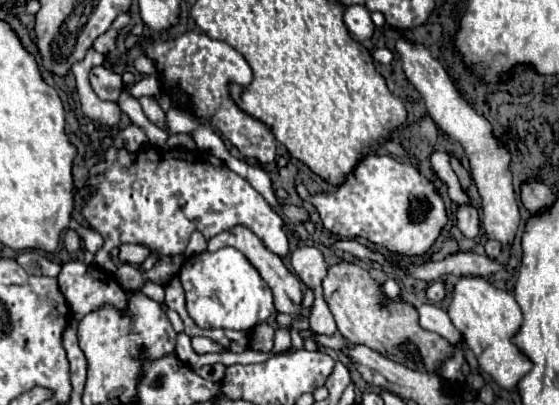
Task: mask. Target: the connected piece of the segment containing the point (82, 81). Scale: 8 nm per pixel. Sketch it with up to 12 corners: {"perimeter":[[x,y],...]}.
{"perimeter":[[90,49],[74,63],[82,113],[100,127],[114,127],[122,115],[114,101],[98,99],[88,83],[90,69],[106,55]]}

